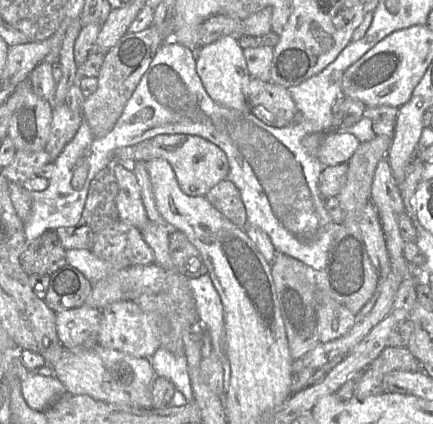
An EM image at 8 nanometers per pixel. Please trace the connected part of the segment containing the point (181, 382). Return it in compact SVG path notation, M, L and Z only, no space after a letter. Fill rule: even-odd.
M160 347L150 358L157 377L171 381L186 398L186 403L194 401L188 363L185 354L174 354Z

